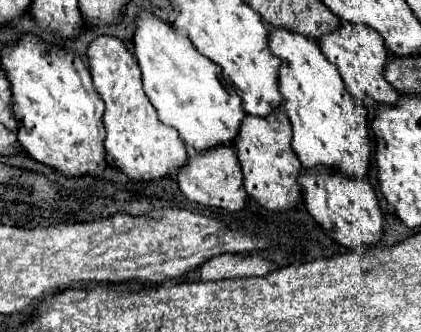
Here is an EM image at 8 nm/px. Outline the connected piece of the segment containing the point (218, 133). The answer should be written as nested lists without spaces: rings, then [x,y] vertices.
[[[150,10],[138,12],[132,44],[142,70],[144,92],[164,124],[174,126],[180,138],[196,150],[232,144],[244,118],[244,108],[236,88],[222,82],[220,66],[210,58],[202,58],[186,36],[180,36],[172,24],[160,20]]]

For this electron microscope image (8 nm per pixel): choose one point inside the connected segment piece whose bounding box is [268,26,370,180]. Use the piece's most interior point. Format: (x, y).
(327, 124)

